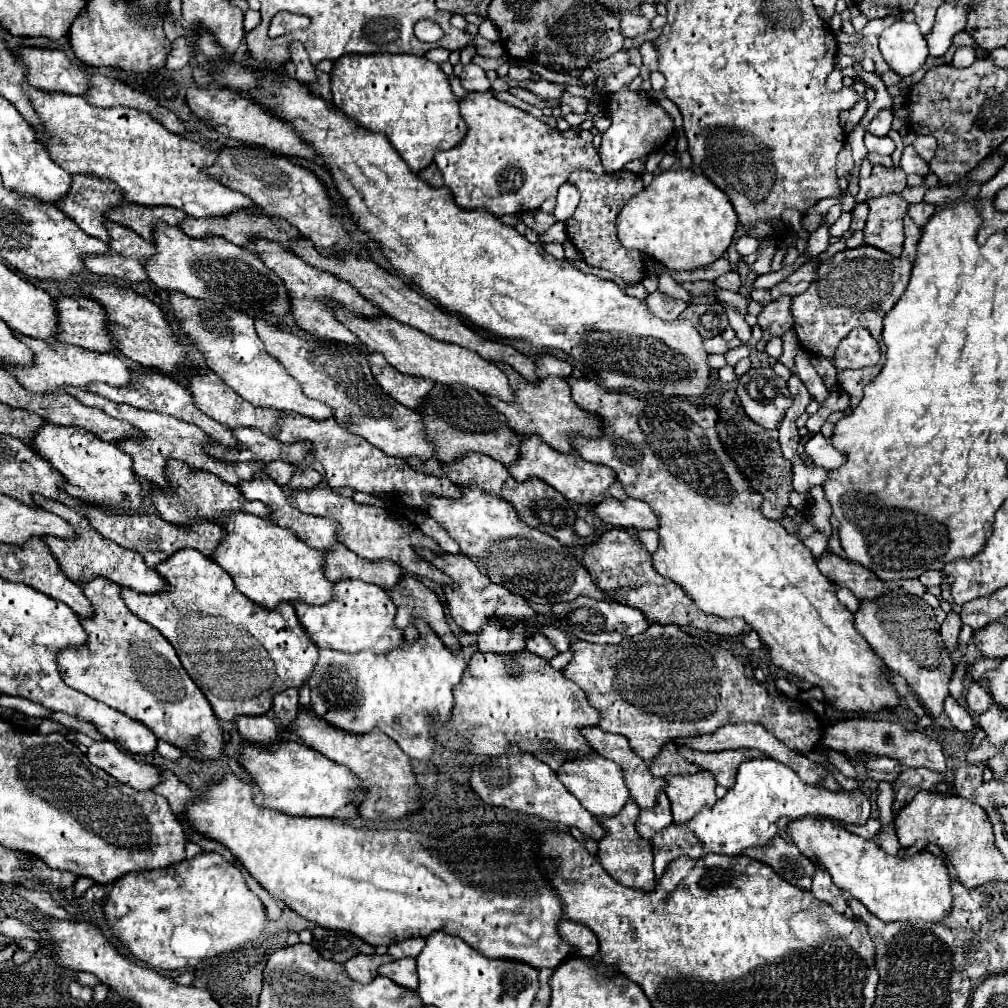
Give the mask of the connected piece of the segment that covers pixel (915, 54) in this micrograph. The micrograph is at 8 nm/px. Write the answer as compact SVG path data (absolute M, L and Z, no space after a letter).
M896 20L880 34L880 52L888 66L900 76L914 74L928 58L922 32L914 22L904 20Z

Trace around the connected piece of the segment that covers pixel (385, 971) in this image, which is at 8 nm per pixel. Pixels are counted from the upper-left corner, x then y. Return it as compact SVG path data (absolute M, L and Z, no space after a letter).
M402 958L402 960L394 960L394 962L388 962L388 964L382 964L378 974L390 978L392 982L396 982L396 984L408 988L408 990L416 990L418 988L416 960L412 960L412 958Z

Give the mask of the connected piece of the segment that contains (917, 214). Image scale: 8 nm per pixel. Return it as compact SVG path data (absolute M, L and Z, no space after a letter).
M920 202L920 204L912 204L910 208L908 208L908 214L910 214L910 218L914 220L914 224L918 226L918 228L922 228L928 220L930 220L930 216L936 212L936 208L932 206L932 204L926 204L926 202Z

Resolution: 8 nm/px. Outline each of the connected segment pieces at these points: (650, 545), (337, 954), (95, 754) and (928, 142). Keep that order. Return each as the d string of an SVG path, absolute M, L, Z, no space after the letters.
M641 530L637 533L638 539L650 554L654 554L658 548L659 536L656 530Z
M314 928L312 930L314 940L312 946L318 950L320 956L326 960L334 960L344 964L348 958L356 954L374 954L376 948L360 940L358 936L350 932L338 932L338 930L328 930L328 928Z
M108 740L94 742L88 748L88 760L134 790L150 790L160 782L160 774L154 766L134 760L128 752L122 752Z
M916 136L912 146L924 158L924 162L930 162L936 154L936 138L934 136Z

